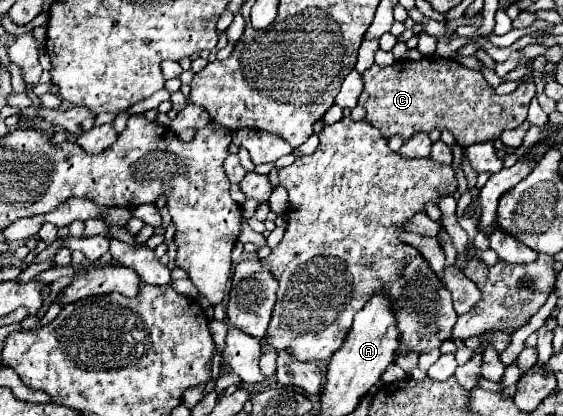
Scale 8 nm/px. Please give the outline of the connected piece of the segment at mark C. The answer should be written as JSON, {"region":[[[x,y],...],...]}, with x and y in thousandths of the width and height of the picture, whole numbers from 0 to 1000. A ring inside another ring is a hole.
{"region":[[[750,139],[746,149],[710,144],[689,163],[664,154],[647,173],[647,221],[636,240],[650,260],[650,288],[675,308],[686,332],[710,322],[718,337],[739,317],[799,313],[810,341],[828,356],[845,341],[877,341],[892,317],[920,308],[934,279],[941,240],[952,231],[948,197],[920,207],[909,226],[888,231],[860,192],[853,168],[828,163],[799,139]]]}

